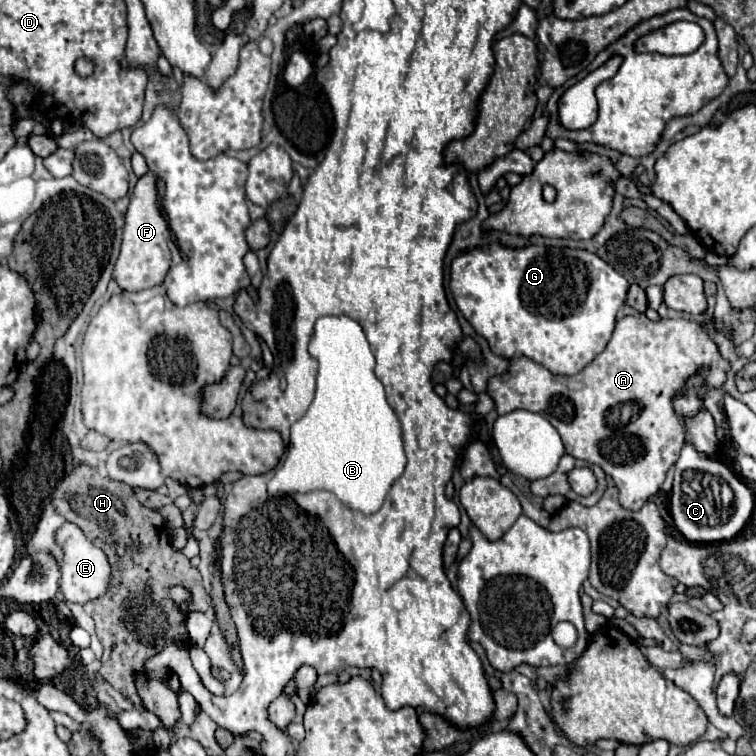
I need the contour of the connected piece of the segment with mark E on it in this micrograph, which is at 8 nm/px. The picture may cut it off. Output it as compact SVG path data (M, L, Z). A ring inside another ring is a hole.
M62 524L56 530L54 536L56 544L60 544L62 552L64 552L64 572L60 578L60 586L64 592L64 598L68 602L76 602L76 604L86 604L88 600L94 600L98 596L102 596L106 592L106 584L110 580L110 564L108 558L104 556L102 550L98 550L76 524Z

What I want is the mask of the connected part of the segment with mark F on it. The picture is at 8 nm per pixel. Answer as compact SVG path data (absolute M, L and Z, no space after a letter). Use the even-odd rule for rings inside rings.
M146 172L138 178L132 194L130 206L126 212L126 226L122 238L122 250L114 268L114 280L122 290L140 292L160 284L170 268L170 248L168 241L171 233L168 224L158 206L158 192L156 192L156 176Z

